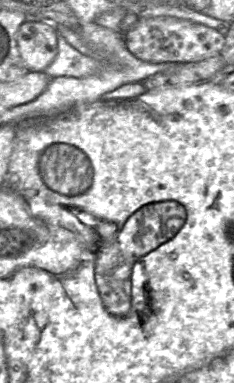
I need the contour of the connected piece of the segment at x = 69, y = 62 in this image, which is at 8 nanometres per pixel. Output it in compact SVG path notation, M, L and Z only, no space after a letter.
M58 34L58 53L44 73L51 79L58 77L85 78L99 73L102 64L83 55Z

